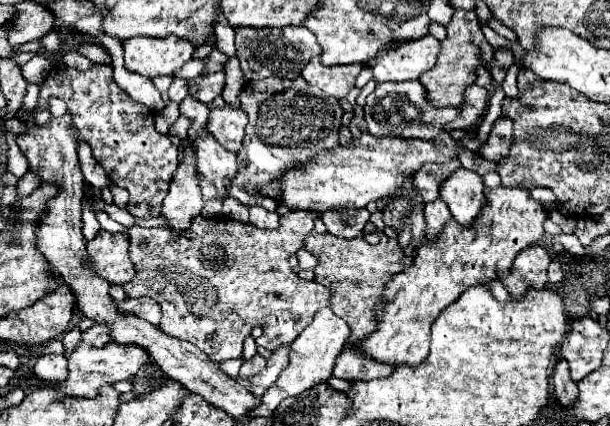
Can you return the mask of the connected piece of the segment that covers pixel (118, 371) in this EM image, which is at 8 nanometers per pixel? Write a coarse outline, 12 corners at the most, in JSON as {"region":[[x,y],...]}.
{"region":[[80,341],[60,397],[94,399],[102,385],[142,367],[160,371],[138,345]]}

